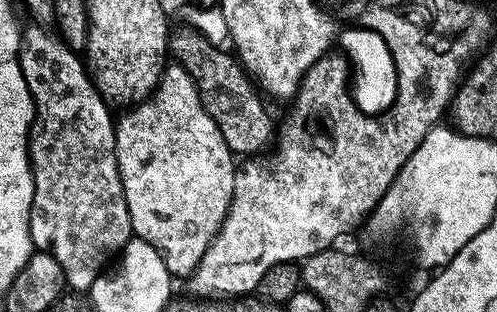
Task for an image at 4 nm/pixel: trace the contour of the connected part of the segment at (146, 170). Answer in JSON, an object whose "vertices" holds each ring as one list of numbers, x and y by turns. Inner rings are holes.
{"vertices":[[167,66,154,94,123,115,126,116,116,123,114,152,118,155,118,172,128,205,130,230,162,254,171,276,189,277,202,263,210,242,217,237,226,220,234,192,236,156,224,141,218,123,202,104,202,93,194,78,183,67]]}

